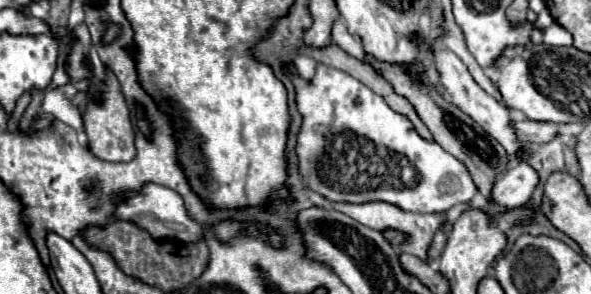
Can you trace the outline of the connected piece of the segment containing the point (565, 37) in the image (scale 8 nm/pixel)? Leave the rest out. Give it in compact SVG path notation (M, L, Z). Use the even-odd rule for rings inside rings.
M551 24L545 34L543 34L543 44L549 46L571 46L573 44L573 36L559 24Z

